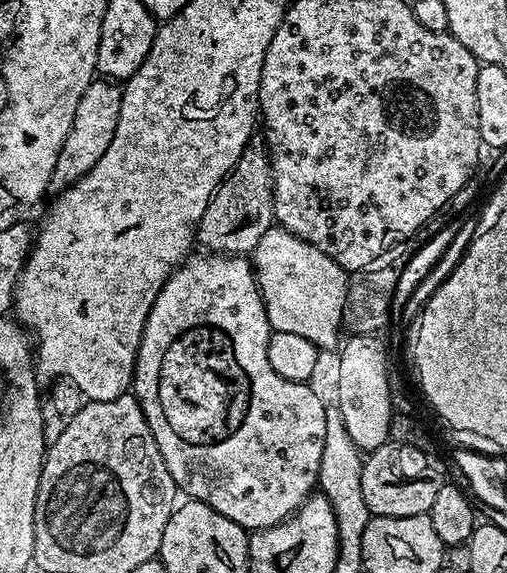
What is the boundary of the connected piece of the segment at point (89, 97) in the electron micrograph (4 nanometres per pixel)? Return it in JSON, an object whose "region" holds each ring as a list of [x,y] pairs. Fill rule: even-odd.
{"region":[[[94,79],[87,91],[83,91],[83,99],[79,99],[79,107],[75,107],[75,119],[71,119],[71,131],[67,131],[59,159],[55,159],[55,171],[49,180],[50,190],[71,187],[80,177],[87,175],[99,159],[103,159],[107,147],[111,147],[111,139],[115,139],[115,127],[119,127],[122,92],[122,86],[109,79]]]}

